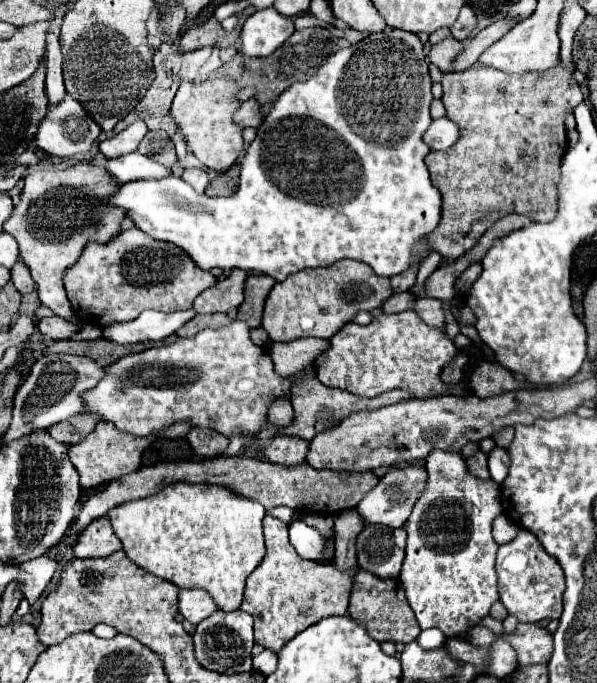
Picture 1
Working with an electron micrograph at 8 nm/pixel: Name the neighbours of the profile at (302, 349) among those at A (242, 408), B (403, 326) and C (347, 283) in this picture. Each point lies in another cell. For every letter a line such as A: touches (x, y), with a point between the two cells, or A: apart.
A: touches (278, 372)
B: touches (320, 352)
C: touches (301, 338)

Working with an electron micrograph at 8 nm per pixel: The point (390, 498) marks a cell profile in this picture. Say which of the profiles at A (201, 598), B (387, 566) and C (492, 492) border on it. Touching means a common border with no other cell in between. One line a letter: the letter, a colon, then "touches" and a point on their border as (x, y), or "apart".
A: apart
B: touches (384, 525)
C: touches (419, 497)

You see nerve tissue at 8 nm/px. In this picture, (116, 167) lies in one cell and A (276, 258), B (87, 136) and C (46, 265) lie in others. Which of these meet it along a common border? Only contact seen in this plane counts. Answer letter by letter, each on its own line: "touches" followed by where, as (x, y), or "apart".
A: touches (146, 178)
B: apart
C: touches (111, 176)

